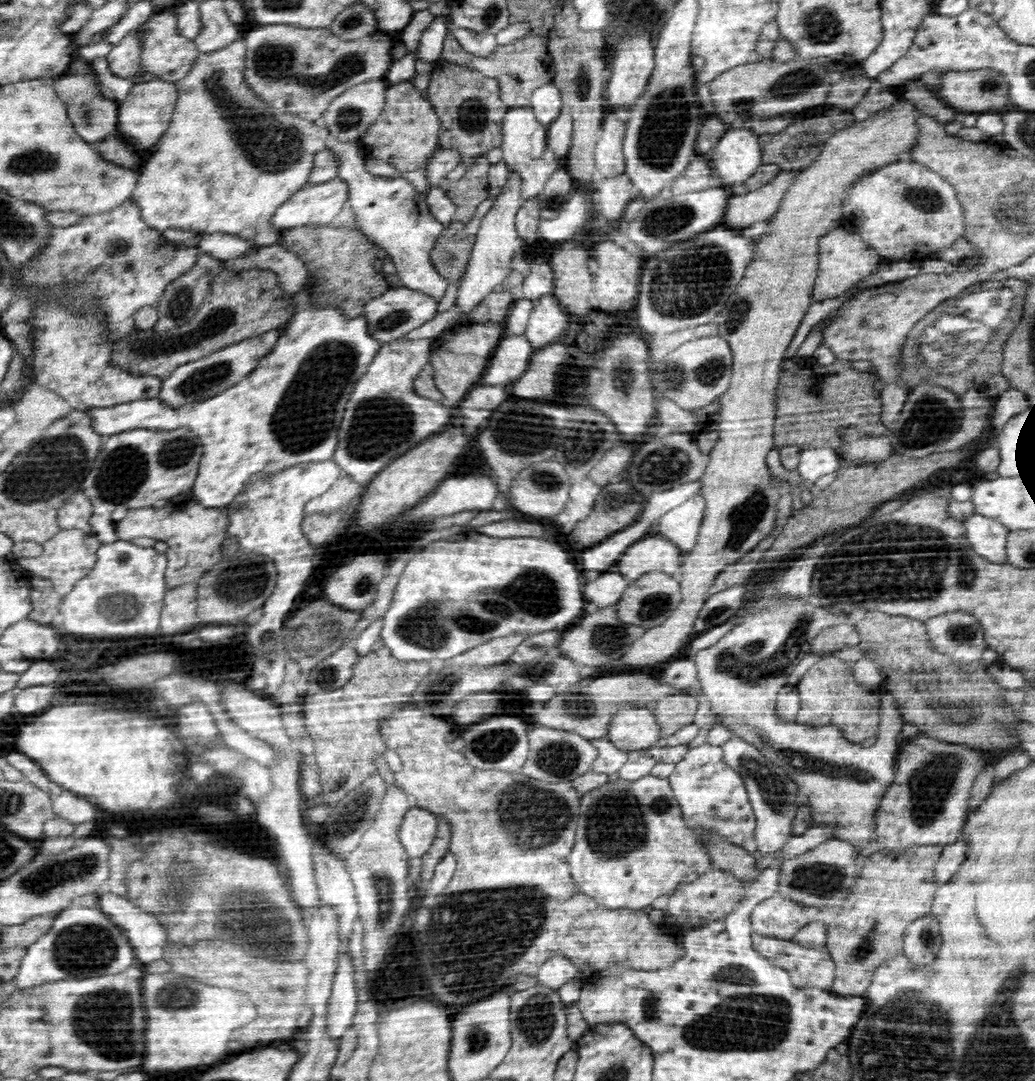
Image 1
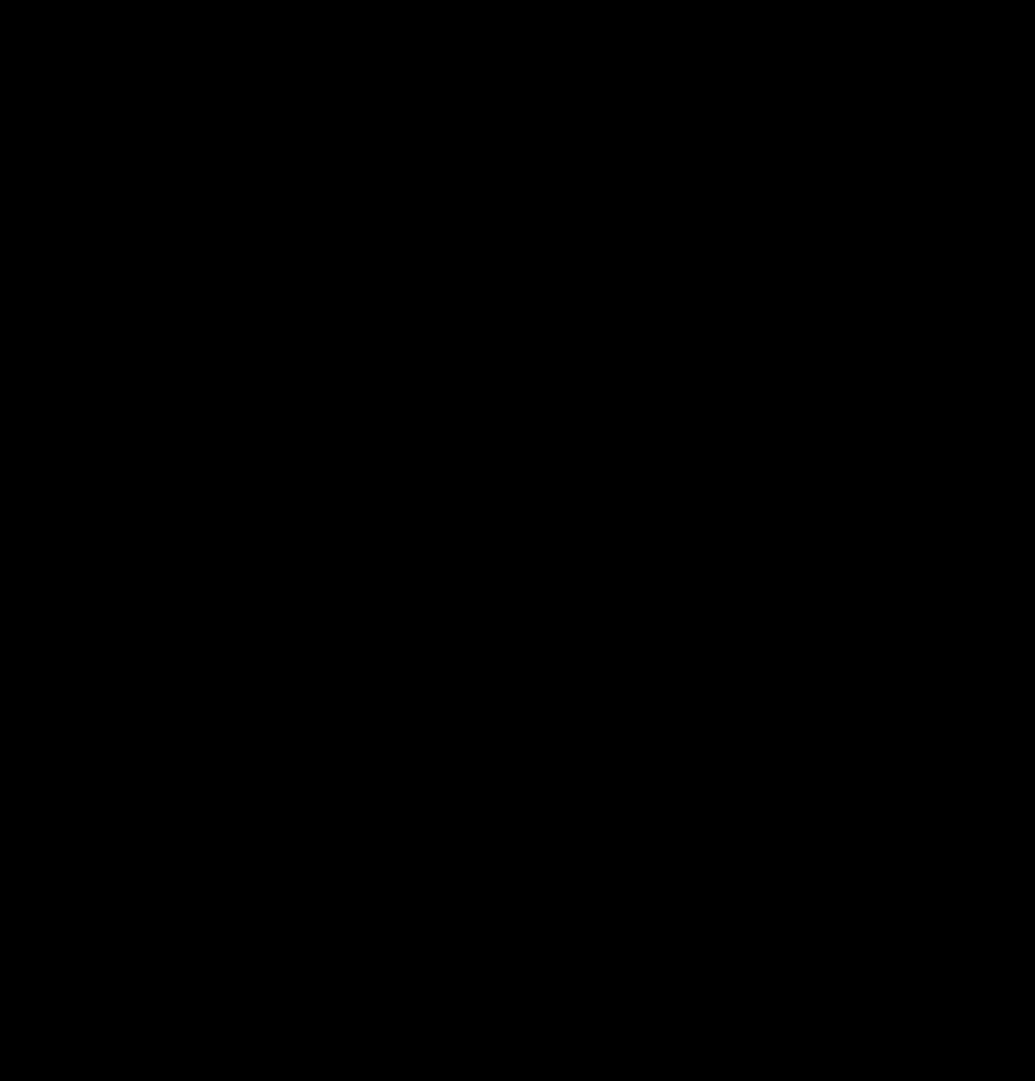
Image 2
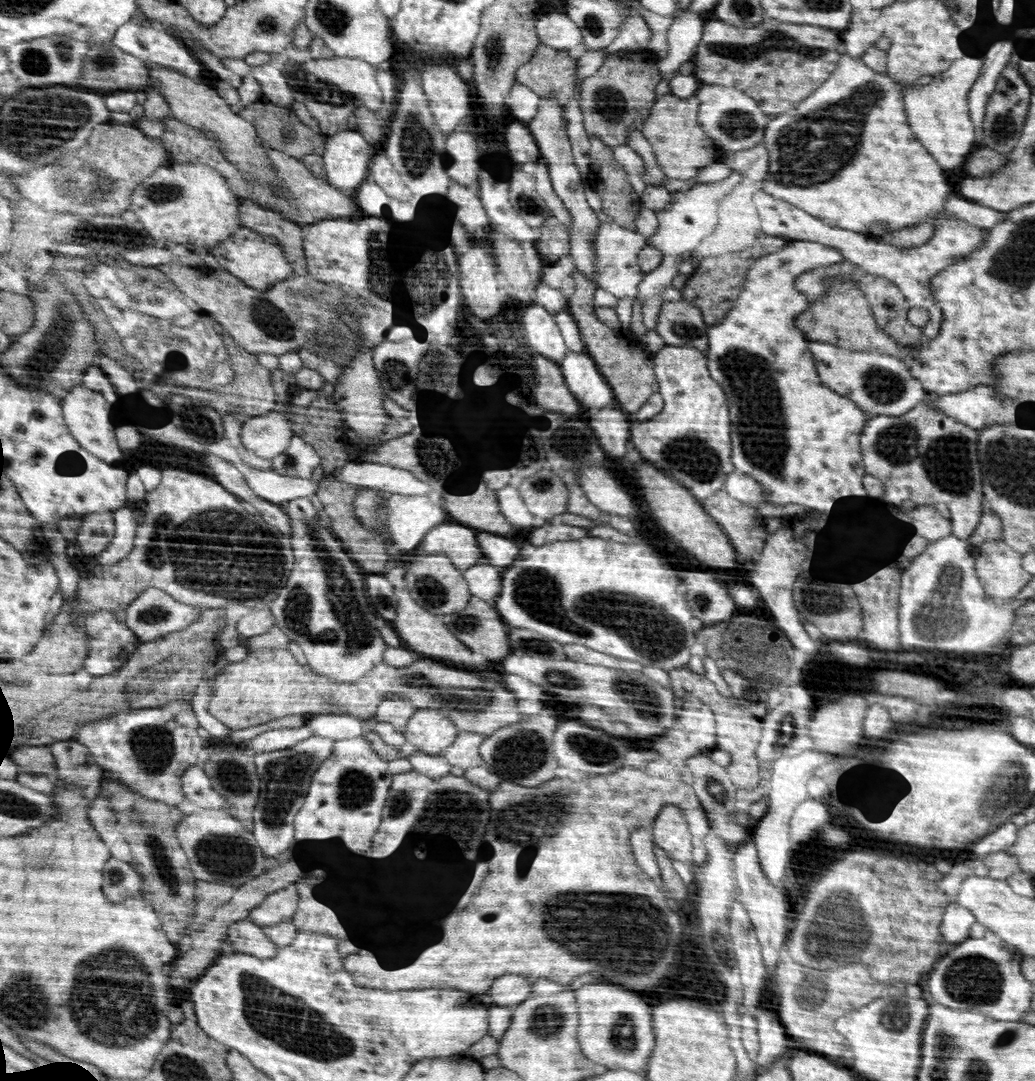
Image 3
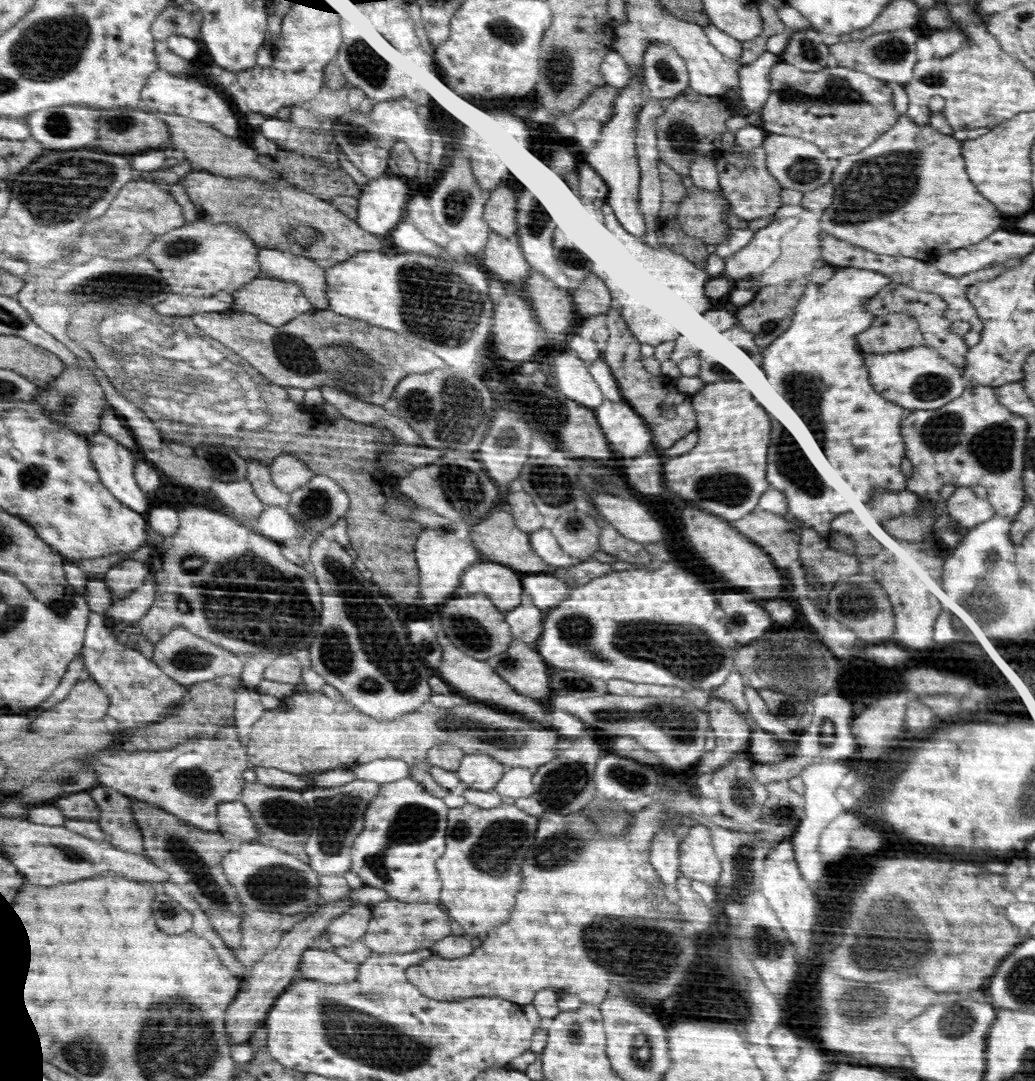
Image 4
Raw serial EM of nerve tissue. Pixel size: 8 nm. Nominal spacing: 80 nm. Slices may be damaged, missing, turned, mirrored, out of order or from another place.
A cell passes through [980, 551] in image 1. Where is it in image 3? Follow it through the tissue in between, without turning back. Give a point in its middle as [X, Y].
[126, 520]

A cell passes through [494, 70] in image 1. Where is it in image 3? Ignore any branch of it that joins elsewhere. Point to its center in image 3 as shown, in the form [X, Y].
[551, 73]

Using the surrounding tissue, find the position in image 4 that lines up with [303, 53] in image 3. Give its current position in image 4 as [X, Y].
[341, 97]

